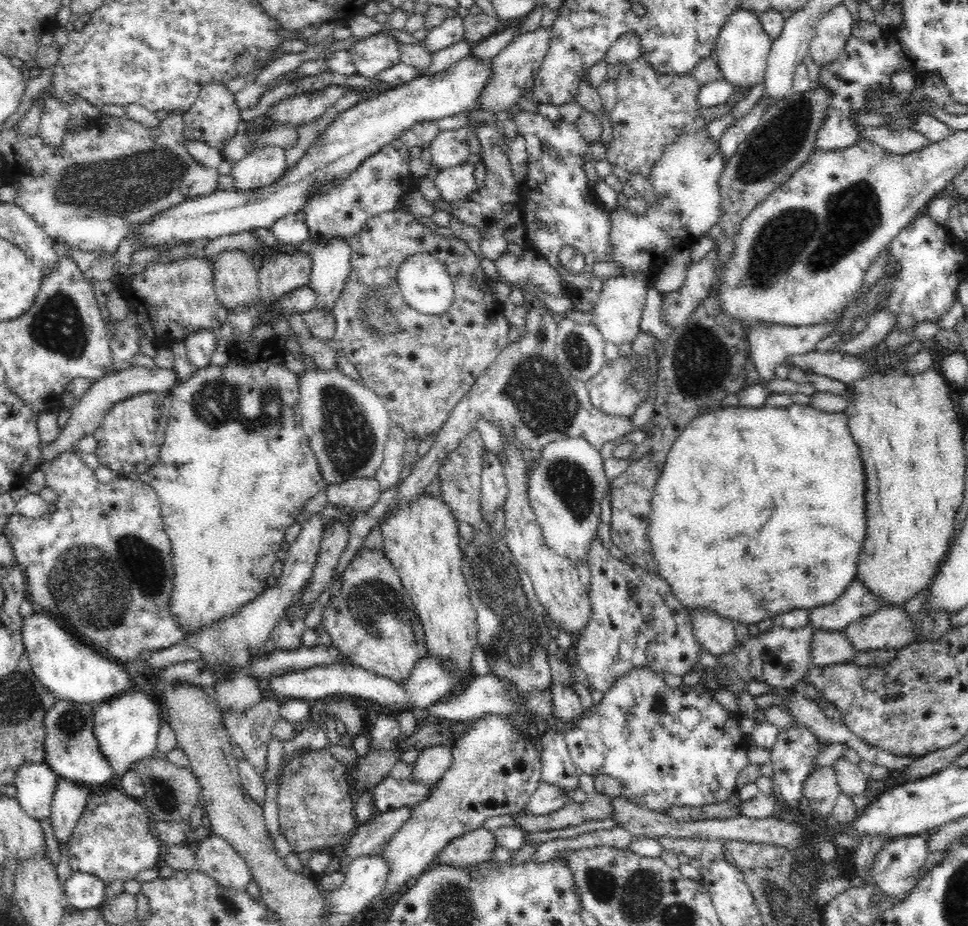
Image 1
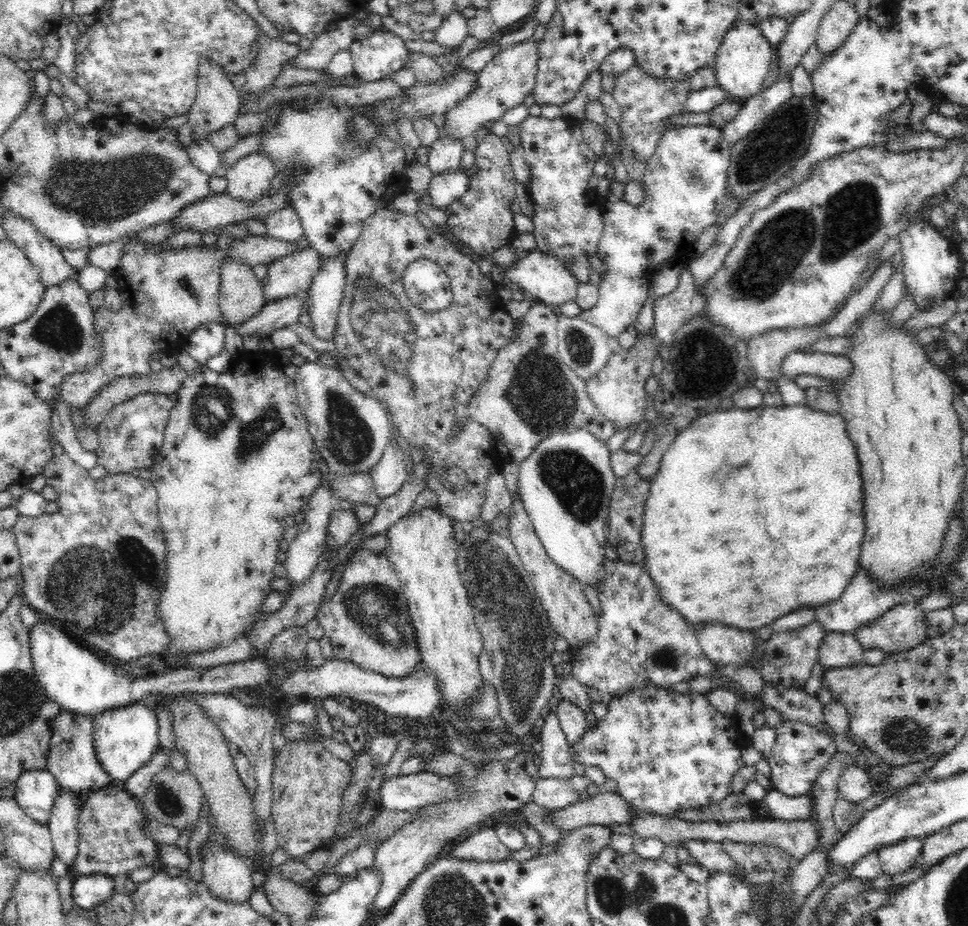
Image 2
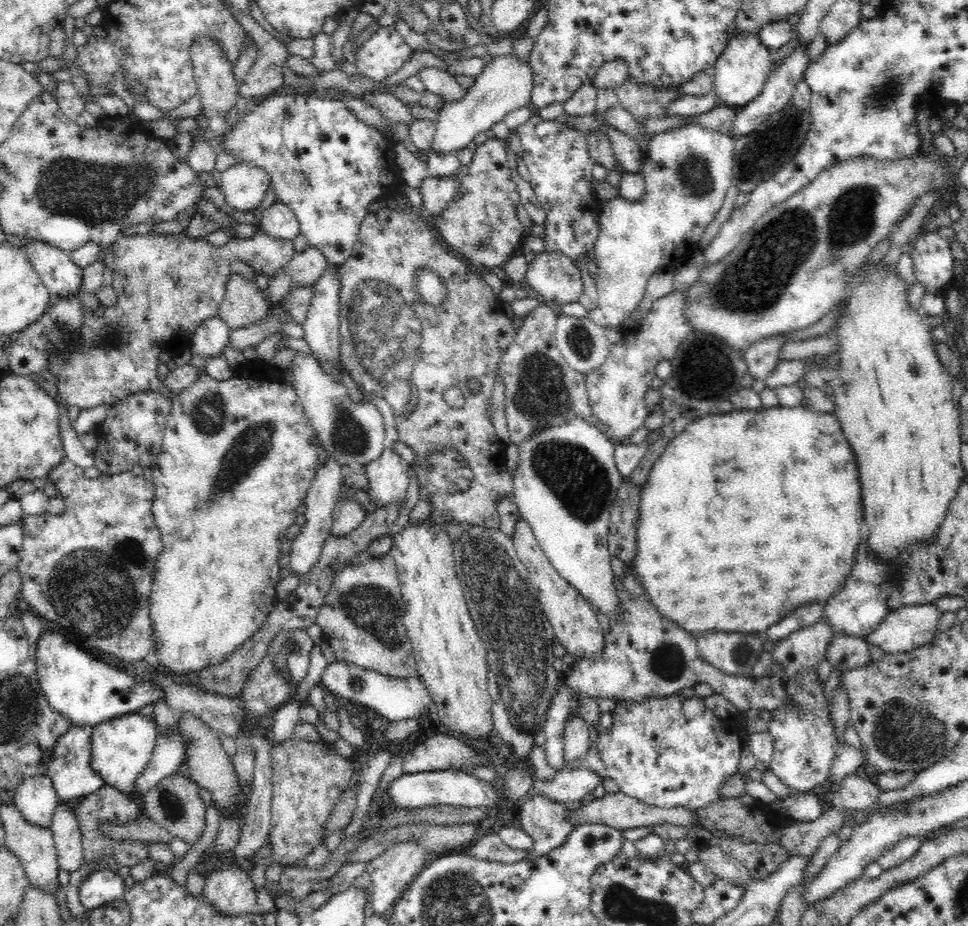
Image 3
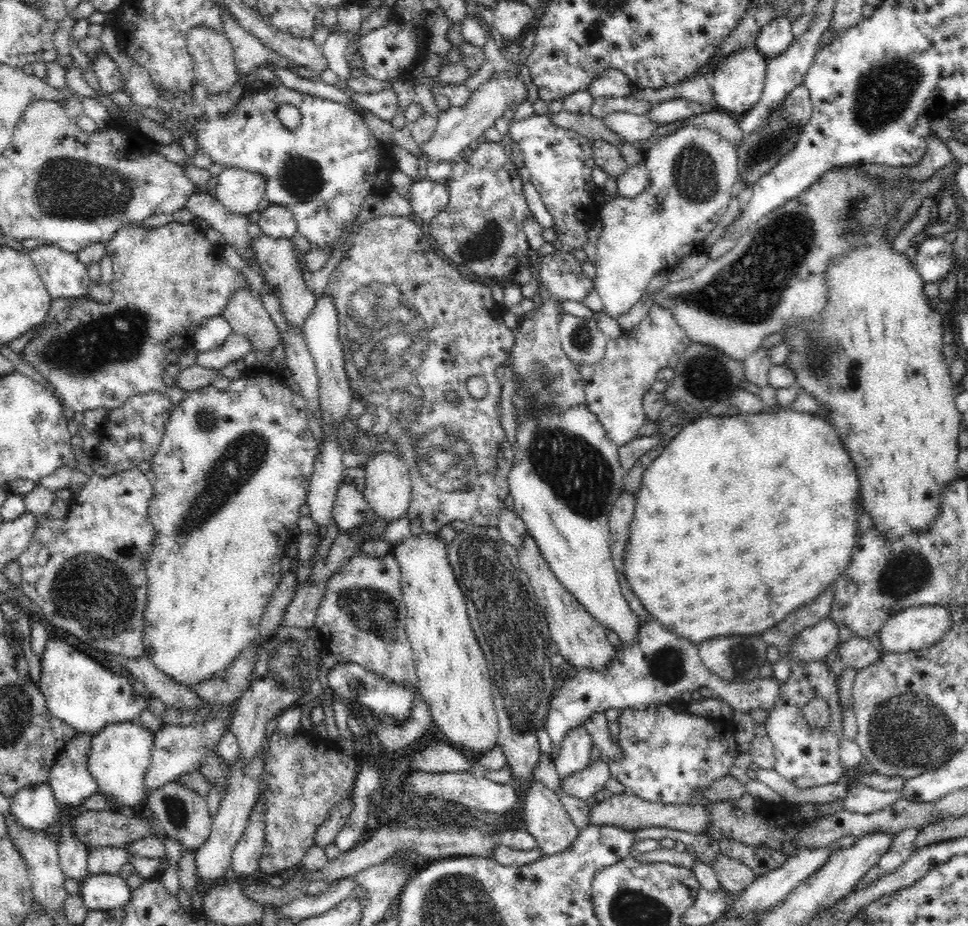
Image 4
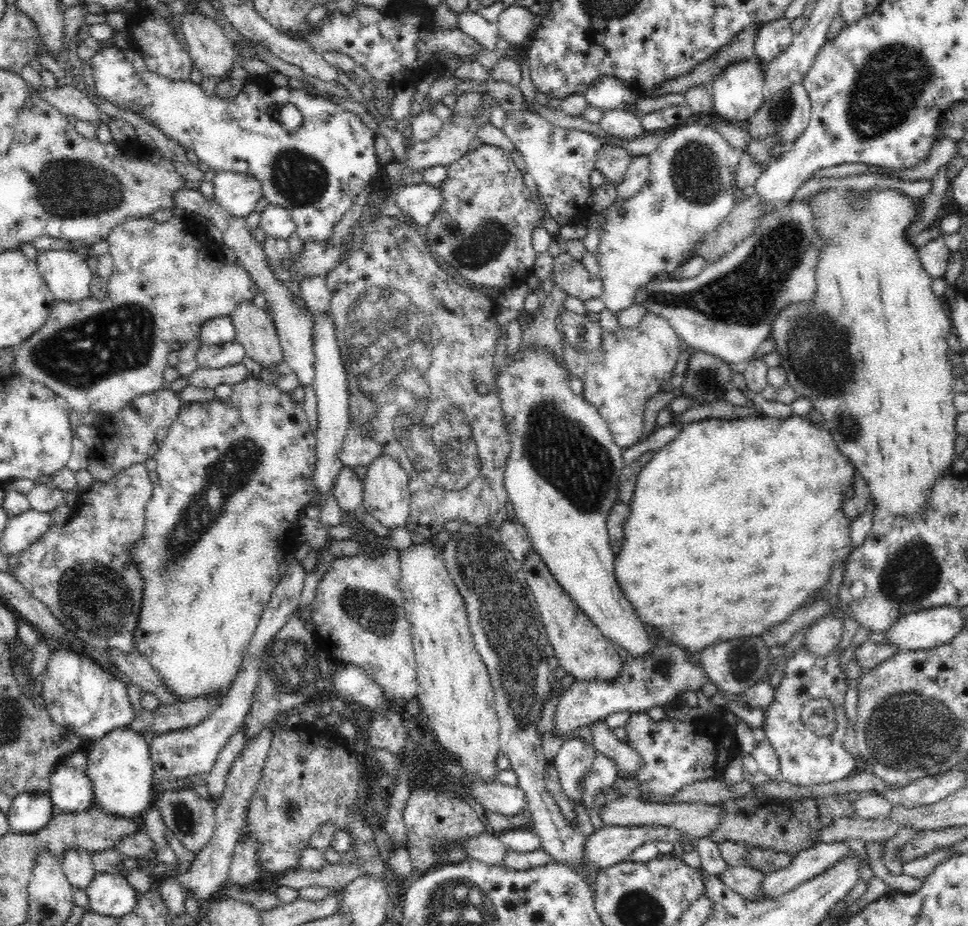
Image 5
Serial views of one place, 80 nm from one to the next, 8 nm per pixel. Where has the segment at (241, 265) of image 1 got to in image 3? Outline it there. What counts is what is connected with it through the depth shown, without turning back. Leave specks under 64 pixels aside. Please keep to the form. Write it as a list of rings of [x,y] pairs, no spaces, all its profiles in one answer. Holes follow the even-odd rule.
[[[231,272],[220,303],[219,318],[231,330],[236,330],[266,320],[268,312],[265,293],[260,291],[258,285],[236,272]]]

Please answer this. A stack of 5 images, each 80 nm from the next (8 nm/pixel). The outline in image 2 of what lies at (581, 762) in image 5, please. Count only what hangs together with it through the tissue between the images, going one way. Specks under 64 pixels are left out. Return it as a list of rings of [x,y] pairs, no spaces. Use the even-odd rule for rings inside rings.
[[[561,695],[553,700],[552,704],[556,710],[556,716],[560,718],[560,727],[566,734],[570,750],[571,746],[578,744],[588,730],[586,722],[586,713],[570,700],[562,698]]]

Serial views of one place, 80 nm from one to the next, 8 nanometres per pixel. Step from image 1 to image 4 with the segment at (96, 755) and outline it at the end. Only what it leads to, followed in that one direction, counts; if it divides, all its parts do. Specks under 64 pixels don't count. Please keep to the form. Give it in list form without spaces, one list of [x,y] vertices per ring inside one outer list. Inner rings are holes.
[[[77,733],[59,750],[52,765],[47,781],[62,812],[78,808],[86,798],[98,793],[98,783],[88,769],[92,738],[90,734]]]

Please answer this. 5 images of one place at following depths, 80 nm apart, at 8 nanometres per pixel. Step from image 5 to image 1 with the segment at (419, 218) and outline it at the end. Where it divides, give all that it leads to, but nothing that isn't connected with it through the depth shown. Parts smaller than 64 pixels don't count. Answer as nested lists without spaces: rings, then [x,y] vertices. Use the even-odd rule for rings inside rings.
[[[467,161],[435,172],[433,182],[440,192],[440,201],[454,202],[464,199],[476,190],[474,163]]]

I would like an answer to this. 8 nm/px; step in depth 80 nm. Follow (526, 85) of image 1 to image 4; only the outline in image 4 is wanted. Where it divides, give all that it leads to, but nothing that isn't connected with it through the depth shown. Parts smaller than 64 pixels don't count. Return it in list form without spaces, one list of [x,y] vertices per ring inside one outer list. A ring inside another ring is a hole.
[[[502,73],[484,81],[468,99],[463,107],[451,106],[437,117],[437,127],[432,138],[420,145],[421,153],[426,155],[427,162],[456,162],[461,152],[472,140],[476,140],[484,130],[494,127],[494,122],[504,114],[508,106],[516,105],[528,98],[528,86],[516,73]]]

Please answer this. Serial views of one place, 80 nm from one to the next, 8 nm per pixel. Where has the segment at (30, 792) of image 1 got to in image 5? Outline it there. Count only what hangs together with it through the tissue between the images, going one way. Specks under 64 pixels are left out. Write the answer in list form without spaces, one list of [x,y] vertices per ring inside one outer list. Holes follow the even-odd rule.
[[[24,792],[13,799],[7,813],[10,832],[32,834],[44,828],[56,814],[49,792]]]

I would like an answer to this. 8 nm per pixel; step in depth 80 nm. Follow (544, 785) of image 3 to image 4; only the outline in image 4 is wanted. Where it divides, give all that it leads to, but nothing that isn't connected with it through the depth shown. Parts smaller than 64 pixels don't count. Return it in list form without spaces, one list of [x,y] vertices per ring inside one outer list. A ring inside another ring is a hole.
[[[607,759],[592,760],[584,770],[561,779],[560,790],[568,796],[586,801],[605,788],[607,780],[612,778]]]

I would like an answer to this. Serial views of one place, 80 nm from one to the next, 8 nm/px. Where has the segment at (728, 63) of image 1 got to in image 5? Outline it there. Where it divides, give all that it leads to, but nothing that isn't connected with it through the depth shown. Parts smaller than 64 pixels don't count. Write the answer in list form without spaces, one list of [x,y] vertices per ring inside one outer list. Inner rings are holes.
[[[757,56],[732,63],[727,66],[712,82],[709,89],[712,93],[714,115],[734,124],[744,125],[746,120],[758,110],[765,100],[765,80]]]

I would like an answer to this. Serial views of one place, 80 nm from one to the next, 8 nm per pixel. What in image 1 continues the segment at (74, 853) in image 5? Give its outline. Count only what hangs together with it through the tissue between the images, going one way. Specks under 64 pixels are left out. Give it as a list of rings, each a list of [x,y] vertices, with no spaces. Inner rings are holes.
[[[59,777],[55,791],[49,818],[58,846],[68,848],[69,838],[86,809],[92,790]]]

